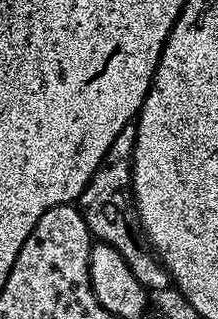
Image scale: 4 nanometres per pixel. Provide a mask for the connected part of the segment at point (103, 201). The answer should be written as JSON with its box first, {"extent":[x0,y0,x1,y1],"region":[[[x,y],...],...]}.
{"extent":[79,124,171,292],"region":[[[133,124],[125,126],[123,132],[119,132],[119,136],[111,140],[107,156],[103,156],[99,168],[80,196],[79,209],[90,235],[96,241],[111,244],[111,248],[115,248],[115,252],[119,252],[119,256],[127,260],[127,268],[135,272],[135,280],[139,280],[139,284],[143,284],[146,290],[156,292],[170,289],[171,279],[137,217],[137,207],[133,200],[133,153],[136,140],[137,127]]]}

